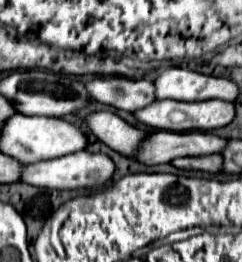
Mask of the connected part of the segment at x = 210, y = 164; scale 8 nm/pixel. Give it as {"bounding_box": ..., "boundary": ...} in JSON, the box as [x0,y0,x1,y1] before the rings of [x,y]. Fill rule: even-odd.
{"bounding_box":[170,154,220,172],"boundary":[[[220,154],[208,156],[192,156],[192,158],[176,158],[170,162],[174,168],[180,170],[202,170],[202,172],[220,172]]]}

